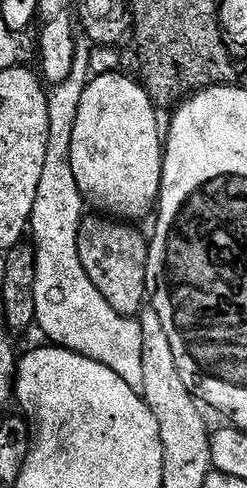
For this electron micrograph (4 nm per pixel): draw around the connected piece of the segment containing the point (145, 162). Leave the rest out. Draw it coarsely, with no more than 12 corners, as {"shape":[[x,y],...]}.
{"shape":[[96,74],[73,177],[96,212],[156,210],[164,136],[143,84]]}

